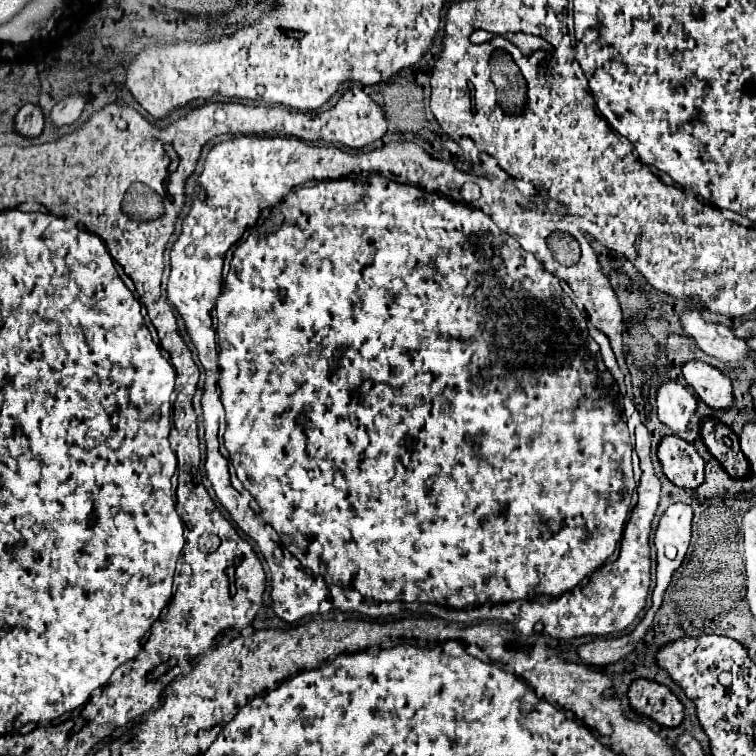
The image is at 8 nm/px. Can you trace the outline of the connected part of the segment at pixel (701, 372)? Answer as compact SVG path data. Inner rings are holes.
M688 362L682 368L692 392L714 410L728 410L734 404L730 378L704 362Z

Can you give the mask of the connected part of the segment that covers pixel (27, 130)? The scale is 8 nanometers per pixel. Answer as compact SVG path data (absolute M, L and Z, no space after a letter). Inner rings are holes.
M24 104L14 118L14 130L26 138L38 136L42 132L42 126L44 126L44 114L34 104Z

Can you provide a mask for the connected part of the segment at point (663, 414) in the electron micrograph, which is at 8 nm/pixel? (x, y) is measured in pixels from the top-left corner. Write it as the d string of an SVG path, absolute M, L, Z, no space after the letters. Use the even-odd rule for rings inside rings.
M668 380L658 388L656 406L660 422L666 424L672 430L672 434L680 434L688 428L690 418L698 408L698 400L686 386Z

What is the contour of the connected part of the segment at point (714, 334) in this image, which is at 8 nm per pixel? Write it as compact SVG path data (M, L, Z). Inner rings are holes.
M696 310L684 312L682 326L684 326L684 332L696 340L702 352L716 356L724 364L740 362L748 354L746 342L736 338L728 326L704 322Z

